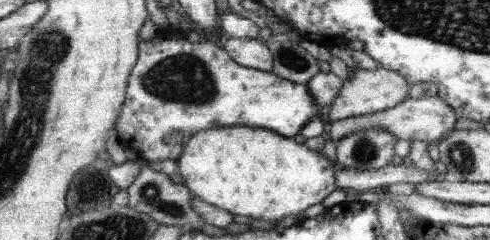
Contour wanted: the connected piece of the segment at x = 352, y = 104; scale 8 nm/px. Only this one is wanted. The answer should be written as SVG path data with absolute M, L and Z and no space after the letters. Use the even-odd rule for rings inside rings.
M378 66L375 70L357 69L353 77L347 79L341 86L339 95L333 100L333 104L325 110L325 118L333 122L334 120L386 111L409 99L411 87L410 82L402 73L391 69L381 66Z

